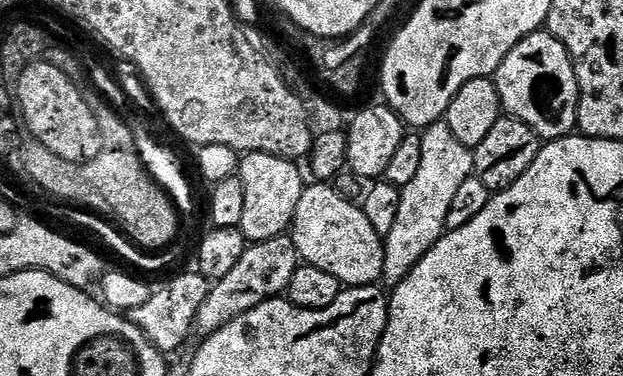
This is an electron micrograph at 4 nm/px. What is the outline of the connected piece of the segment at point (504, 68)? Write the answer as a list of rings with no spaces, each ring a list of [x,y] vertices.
[[[546,29],[518,41],[494,74],[500,106],[511,118],[534,129],[541,141],[564,139],[577,130],[580,90],[568,50]]]

